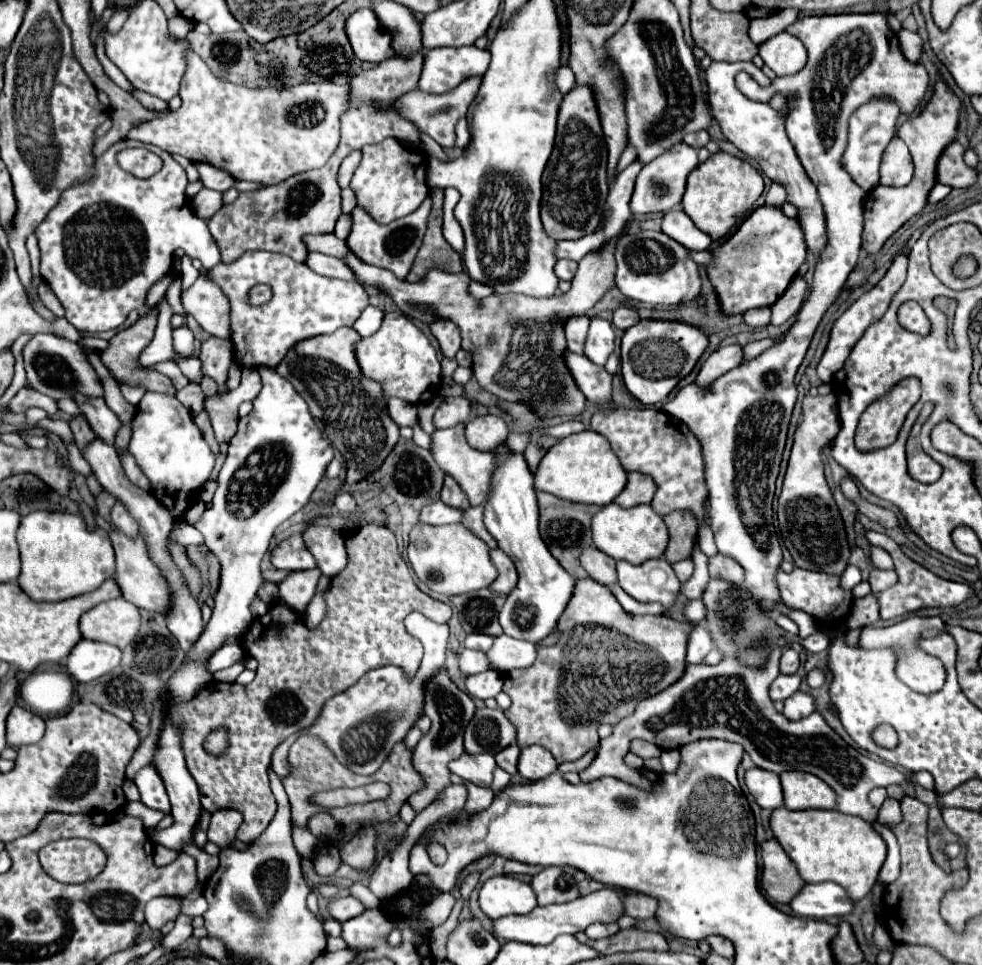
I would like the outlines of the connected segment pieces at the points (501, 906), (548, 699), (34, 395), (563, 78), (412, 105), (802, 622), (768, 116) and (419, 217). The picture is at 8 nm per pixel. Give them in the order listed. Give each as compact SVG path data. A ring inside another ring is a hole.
M501 875L485 881L479 903L491 919L501 919L505 915L531 913L537 907L537 897L529 883Z
M579 579L577 585L575 585L575 591L573 591L573 597L571 597L571 601L569 601L569 605L567 605L567 611L561 615L559 625L557 625L557 629L563 633L561 641L559 641L557 645L553 645L553 647L545 647L545 649L541 647L541 649L537 649L537 661L535 661L531 667L527 667L527 669L523 669L523 671L509 671L509 675L507 675L507 679L505 679L507 685L503 685L503 693L507 693L507 695L511 697L511 701L513 701L511 707L505 711L505 715L507 715L507 719L517 727L517 745L519 745L521 749L523 749L523 747L529 747L529 745L541 745L541 747L545 747L545 749L551 751L551 755L557 759L557 763L577 761L577 759L579 759L583 753L587 753L589 749L597 749L597 747L599 747L597 723L617 725L621 719L629 717L629 715L635 711L635 707L637 707L639 701L661 693L663 689L667 689L669 685L673 685L673 683L677 683L677 681L681 679L681 675L683 675L683 671L685 671L687 639L689 639L689 633L693 631L693 627L695 627L695 623L681 623L681 621L675 621L675 619L671 619L671 617L667 617L667 615L637 615L637 617L633 617L633 615L629 615L629 613L623 611L623 607L619 605L619 601L613 597L613 593L611 593L605 585L601 585L601 583L593 581L593 579ZM583 631L587 631L589 637L593 635L593 631L597 631L597 633L599 633L599 643L597 643L595 647L591 647L591 639L589 639L589 641L583 641Z
M30 387L21 388L11 399L9 409L13 413L24 413L30 407L46 409L49 418L53 418L58 409L57 403L48 396Z
M559 67L557 77L555 77L555 83L557 83L557 87L559 87L559 91L563 95L569 93L575 87L575 75L573 75L573 71L569 67Z
M469 77L463 83L459 83L459 87L455 87L453 91L447 91L445 95L443 93L431 95L431 93L425 93L421 89L413 89L413 91L397 97L393 101L393 109L403 119L415 123L423 133L433 137L441 147L453 147L455 145L455 123L459 117L465 117L469 105L473 103L473 99L477 95L479 85L481 85L481 77Z
M779 603L775 611L777 611L777 613L785 613L785 615L789 615L789 617L799 625L799 637L801 637L801 639L805 639L805 637L809 637L811 633L817 631L817 623L815 623L815 619L813 619L811 615L803 613L803 611L789 609L789 607L785 607L783 603Z
M713 61L711 67L705 71L705 79L707 79L707 87L709 87L711 113L713 113L715 121L719 123L723 135L741 153L753 157L759 163L759 167L763 169L763 173L771 181L785 187L787 201L797 207L797 219L799 219L799 225L803 229L807 251L813 257L813 263L817 263L821 251L827 245L825 213L823 213L823 205L821 205L819 195L817 195L817 187L811 183L811 179L807 179L807 173L803 171L803 165L799 163L799 159L795 155L795 149L791 147L791 143L787 139L785 117L779 115L775 109L771 109L771 105L747 99L735 87L735 75L739 71L745 71L749 75L753 75L759 83L769 83L769 77L759 67L755 67L751 61L745 61L745 63L725 63L725 61L719 63L719 61Z
M425 201L411 215L407 215L403 219L397 219L393 223L381 225L381 223L371 219L371 215L367 215L367 211L361 211L361 207L355 207L355 211L353 211L353 231L349 235L349 249L361 261L365 261L369 265L377 265L377 267L389 269L399 279L405 279L409 269L411 269L411 265L413 265L413 261L415 261L415 255L417 255L421 243L423 243L429 211L431 211L431 201Z

